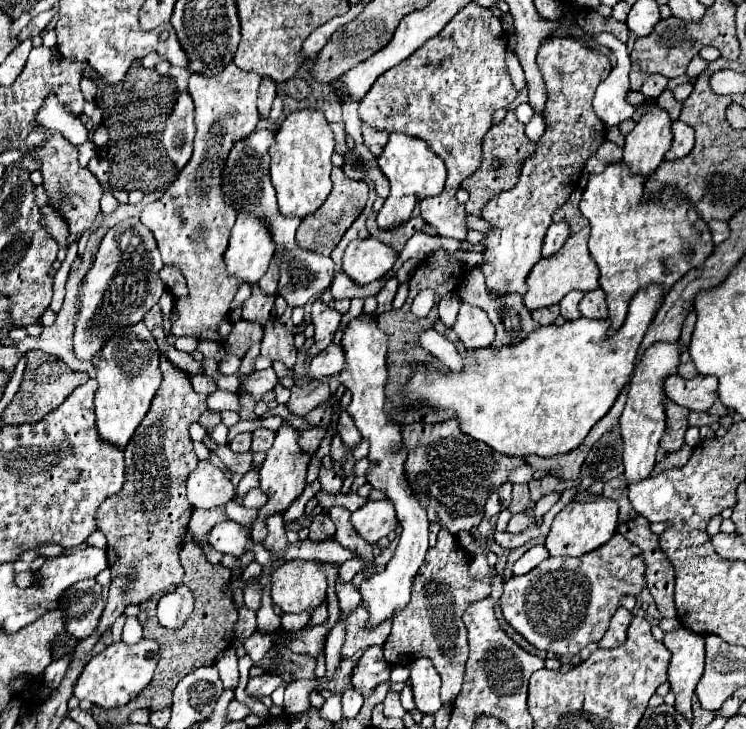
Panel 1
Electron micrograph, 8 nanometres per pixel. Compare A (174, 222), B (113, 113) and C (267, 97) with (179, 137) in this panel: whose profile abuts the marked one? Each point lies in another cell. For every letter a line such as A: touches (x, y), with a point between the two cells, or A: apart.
A: touches (194, 128)
B: touches (161, 136)
C: apart

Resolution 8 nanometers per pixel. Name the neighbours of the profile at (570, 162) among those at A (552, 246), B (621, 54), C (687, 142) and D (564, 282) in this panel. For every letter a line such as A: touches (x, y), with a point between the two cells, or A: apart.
A: touches (544, 238)
B: touches (593, 97)
C: apart
D: touches (527, 276)

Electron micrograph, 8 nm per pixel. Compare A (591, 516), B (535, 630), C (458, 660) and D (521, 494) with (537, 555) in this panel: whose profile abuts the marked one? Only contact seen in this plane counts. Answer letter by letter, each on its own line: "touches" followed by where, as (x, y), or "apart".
A: touches (547, 549)
B: touches (532, 568)
C: apart
D: apart

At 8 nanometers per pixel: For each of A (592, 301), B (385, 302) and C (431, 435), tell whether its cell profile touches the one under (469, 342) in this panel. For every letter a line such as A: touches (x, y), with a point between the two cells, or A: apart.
A: apart
B: apart
C: apart

